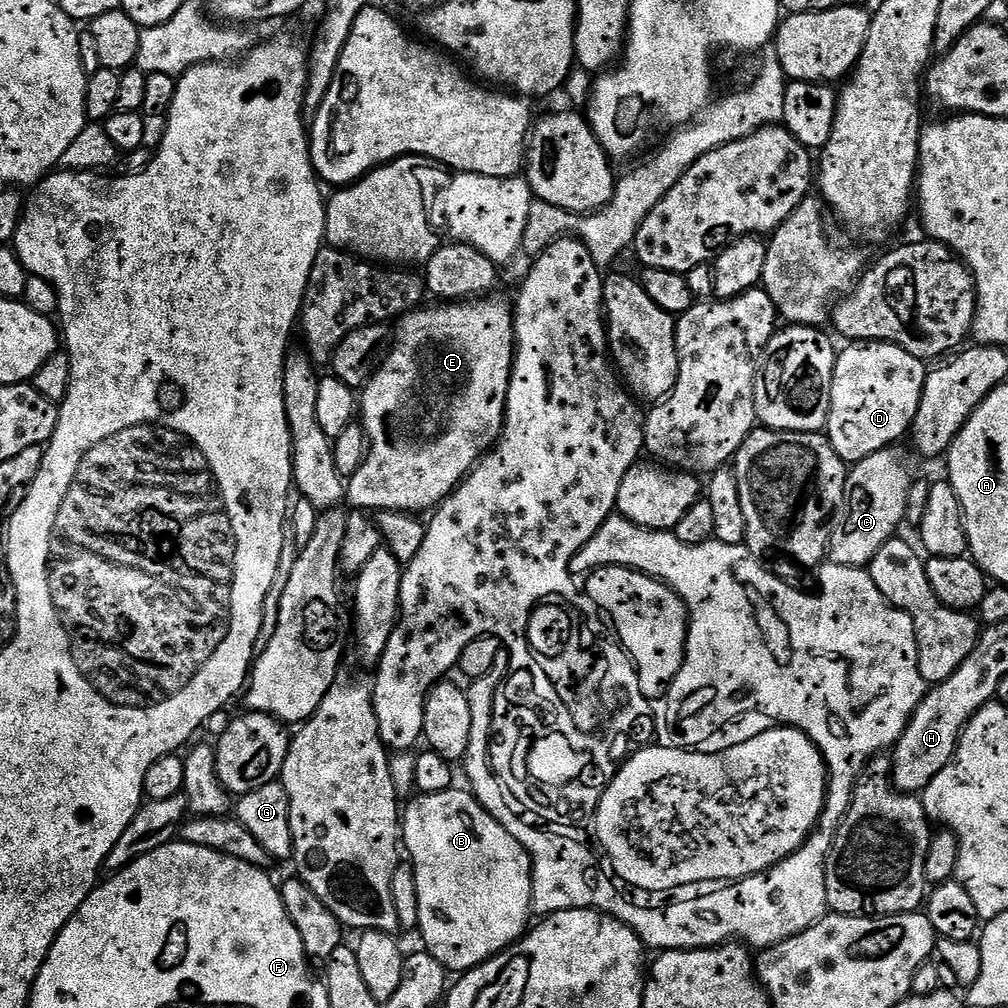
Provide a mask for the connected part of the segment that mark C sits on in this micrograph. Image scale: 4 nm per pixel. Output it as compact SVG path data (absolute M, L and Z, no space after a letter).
M899 447L883 448L881 452L870 454L870 458L862 458L860 463L851 465L844 505L834 517L832 524L832 543L830 545L830 560L833 564L850 566L851 568L868 568L872 559L886 542L900 532L900 524L905 523L906 502L914 479L914 473L908 469Z

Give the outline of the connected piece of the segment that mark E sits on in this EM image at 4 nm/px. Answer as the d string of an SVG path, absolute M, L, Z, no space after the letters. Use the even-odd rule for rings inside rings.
M496 294L487 298L473 298L459 302L440 302L437 308L421 306L415 312L408 312L399 317L394 328L394 343L390 351L383 357L382 363L372 373L367 384L364 385L358 396L358 412L362 417L364 434L368 437L368 452L364 456L362 466L353 476L346 480L346 500L356 510L372 510L382 512L410 512L424 514L429 510L435 510L443 504L444 499L451 494L464 481L465 476L476 467L481 456L489 451L504 432L504 411L506 410L506 398L508 387L512 377L512 360L516 356L516 326L514 323L514 308L511 303L499 300Z

